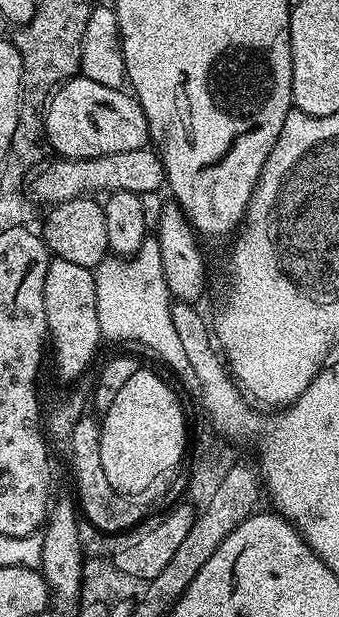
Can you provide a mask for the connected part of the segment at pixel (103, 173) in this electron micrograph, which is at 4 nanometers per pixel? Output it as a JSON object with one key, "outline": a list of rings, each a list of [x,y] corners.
{"outline":[[[150,147],[136,151],[120,151],[116,155],[104,155],[103,157],[53,160],[47,160],[32,177],[32,185],[34,181],[33,200],[43,201],[46,207],[53,207],[77,197],[109,195],[120,191],[147,195],[146,193],[154,193],[158,188],[166,185],[166,172],[162,161],[157,152]]]}

